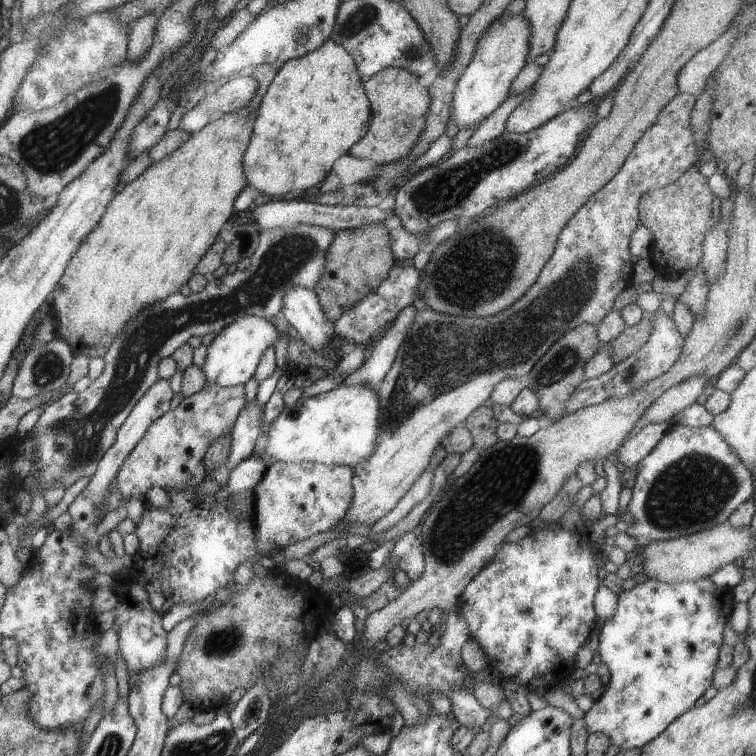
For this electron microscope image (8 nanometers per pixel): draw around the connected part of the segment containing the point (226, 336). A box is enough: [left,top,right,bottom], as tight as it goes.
[203,315,280,387]

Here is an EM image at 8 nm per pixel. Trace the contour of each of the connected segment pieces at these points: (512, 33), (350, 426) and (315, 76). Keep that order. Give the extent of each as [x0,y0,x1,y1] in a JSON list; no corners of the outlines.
[[451,15,531,130],[251,385,379,468],[243,39,371,196]]

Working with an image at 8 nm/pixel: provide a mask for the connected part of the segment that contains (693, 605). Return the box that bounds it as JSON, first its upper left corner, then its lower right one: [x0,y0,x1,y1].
[584,576,735,749]

